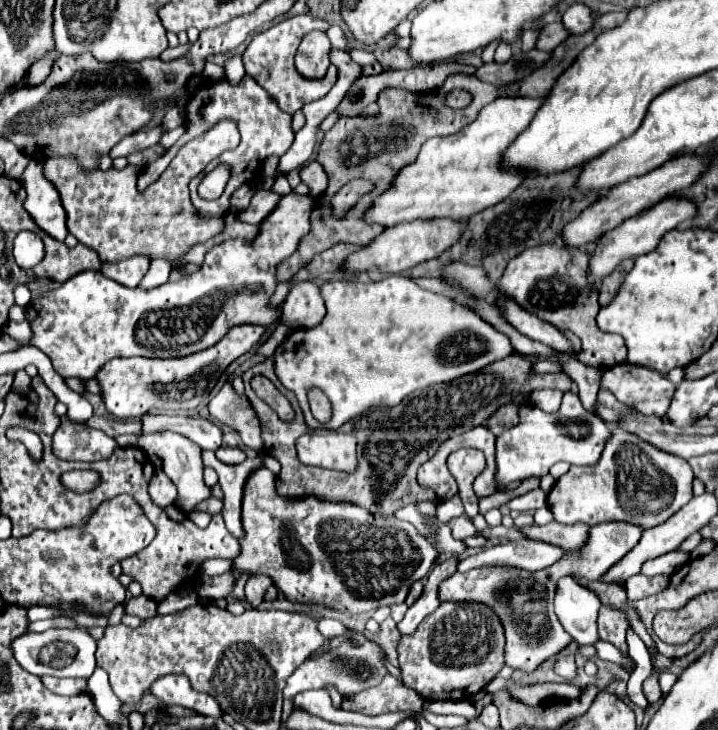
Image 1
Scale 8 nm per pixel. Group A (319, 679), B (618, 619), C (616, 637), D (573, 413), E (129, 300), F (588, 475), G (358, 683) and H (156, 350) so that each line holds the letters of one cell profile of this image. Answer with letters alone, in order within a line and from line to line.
A G
B C
D
E H
F

